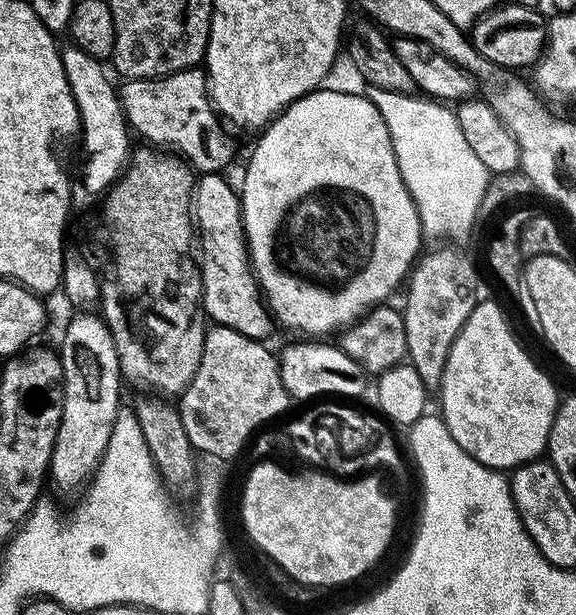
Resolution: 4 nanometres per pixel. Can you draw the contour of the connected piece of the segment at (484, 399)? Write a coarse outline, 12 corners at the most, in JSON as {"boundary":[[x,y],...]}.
{"boundary":[[475,304],[440,415],[489,468],[547,451],[560,395],[501,306]]}

